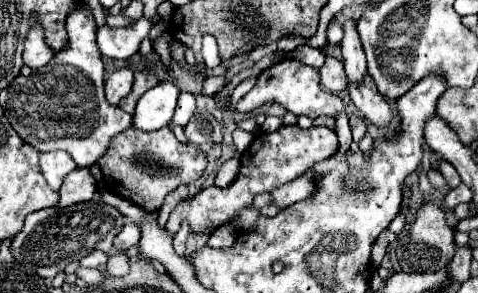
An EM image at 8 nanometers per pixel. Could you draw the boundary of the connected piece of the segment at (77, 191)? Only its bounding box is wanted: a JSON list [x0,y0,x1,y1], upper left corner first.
[59,168,97,208]

